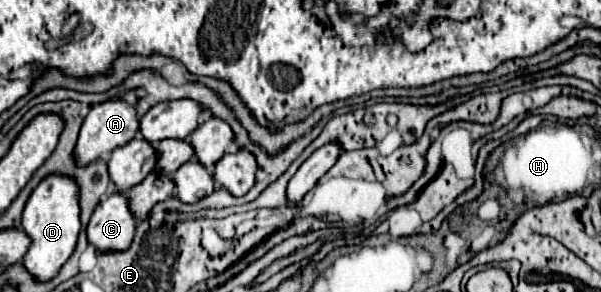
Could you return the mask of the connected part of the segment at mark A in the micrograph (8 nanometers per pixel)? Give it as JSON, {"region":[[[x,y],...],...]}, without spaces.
{"region":[[[117,99],[117,101],[107,101],[107,103],[91,107],[87,119],[81,125],[79,139],[77,139],[77,145],[73,149],[75,163],[79,167],[85,167],[85,165],[97,161],[99,157],[103,157],[103,153],[111,153],[113,149],[127,145],[137,135],[137,131],[139,131],[139,117],[137,117],[135,107],[131,103]]]}

